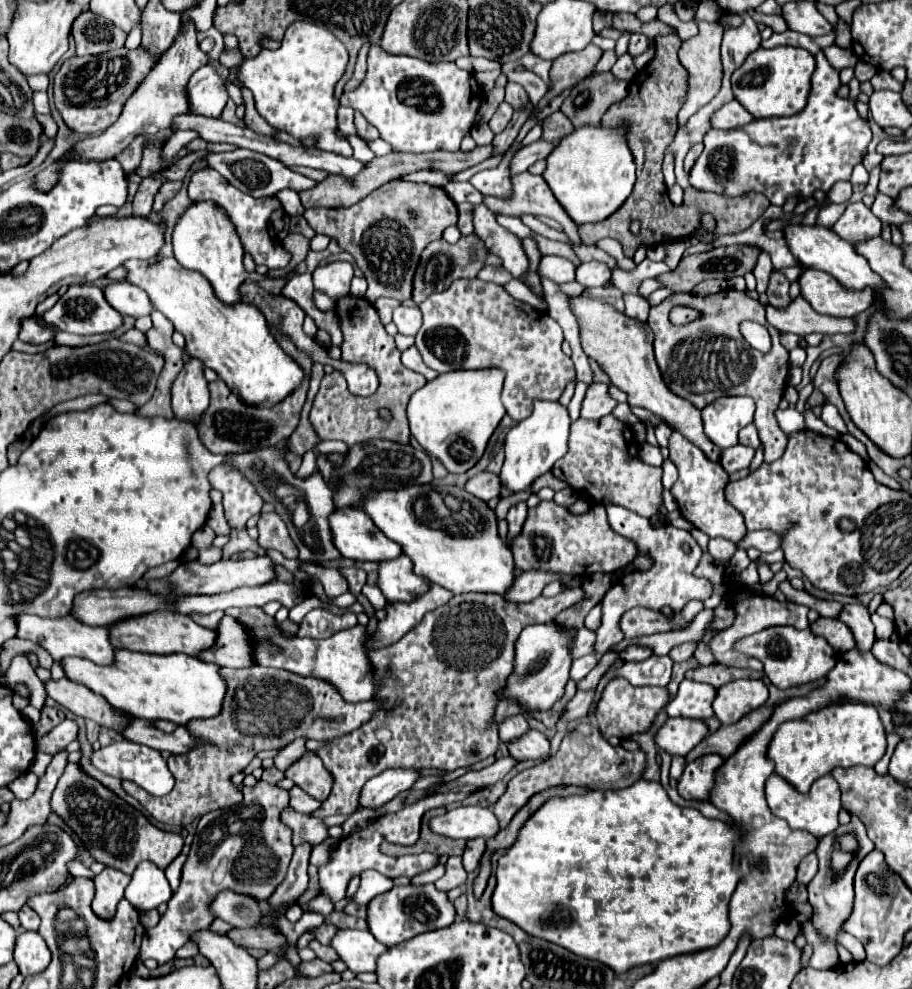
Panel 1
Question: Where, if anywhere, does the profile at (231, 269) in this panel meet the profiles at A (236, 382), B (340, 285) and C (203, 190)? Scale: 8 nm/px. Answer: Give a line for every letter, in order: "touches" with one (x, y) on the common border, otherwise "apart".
A: touches (206, 279)
B: apart
C: touches (228, 217)

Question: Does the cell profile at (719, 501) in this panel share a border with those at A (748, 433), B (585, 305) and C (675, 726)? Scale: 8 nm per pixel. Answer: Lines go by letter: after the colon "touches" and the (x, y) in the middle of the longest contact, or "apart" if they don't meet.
A: apart
B: touches (697, 446)
C: apart

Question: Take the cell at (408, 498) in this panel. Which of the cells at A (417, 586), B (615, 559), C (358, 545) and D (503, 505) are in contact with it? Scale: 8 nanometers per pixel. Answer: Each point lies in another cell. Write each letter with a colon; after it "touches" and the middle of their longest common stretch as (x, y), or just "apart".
A: touches (414, 570)
B: touches (512, 556)
C: touches (380, 530)
D: touches (495, 515)

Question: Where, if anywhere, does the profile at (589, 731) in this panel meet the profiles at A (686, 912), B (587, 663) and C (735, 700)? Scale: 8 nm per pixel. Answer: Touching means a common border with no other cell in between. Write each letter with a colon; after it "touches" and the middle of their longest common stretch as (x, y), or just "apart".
A: touches (616, 788)
B: apart
C: apart

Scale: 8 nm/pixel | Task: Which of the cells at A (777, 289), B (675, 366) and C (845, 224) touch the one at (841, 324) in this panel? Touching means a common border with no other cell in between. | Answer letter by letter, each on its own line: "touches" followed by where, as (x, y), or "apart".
A: touches (779, 308)
B: touches (770, 323)
C: apart

